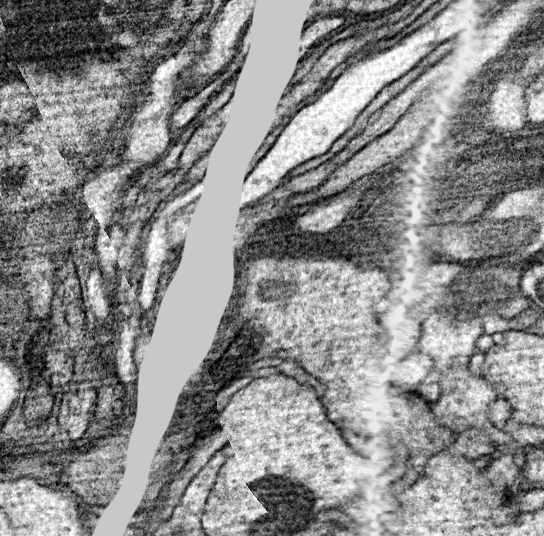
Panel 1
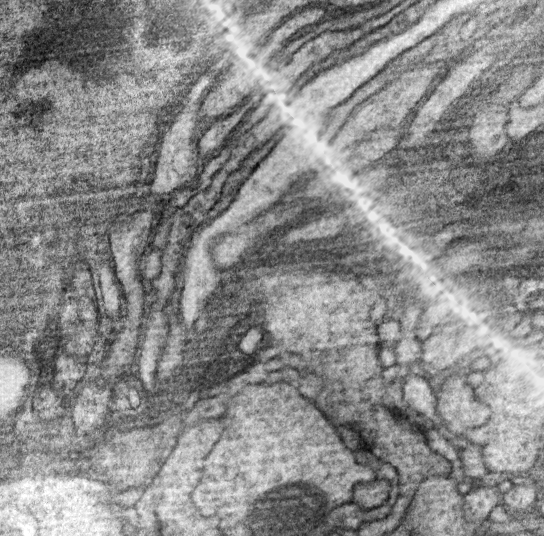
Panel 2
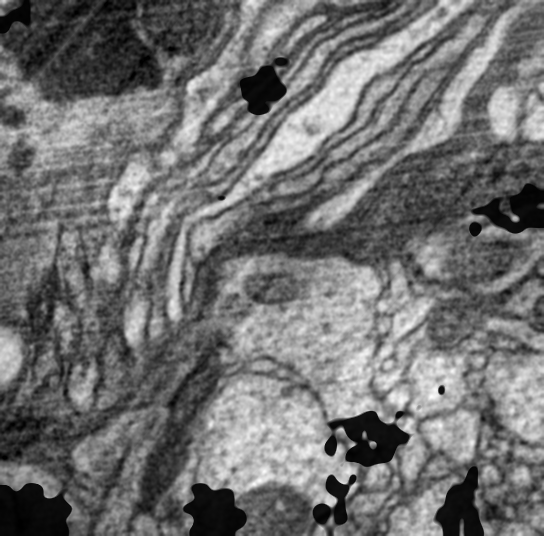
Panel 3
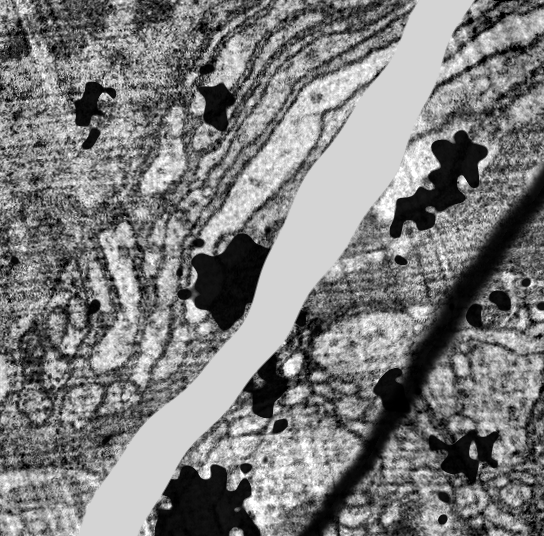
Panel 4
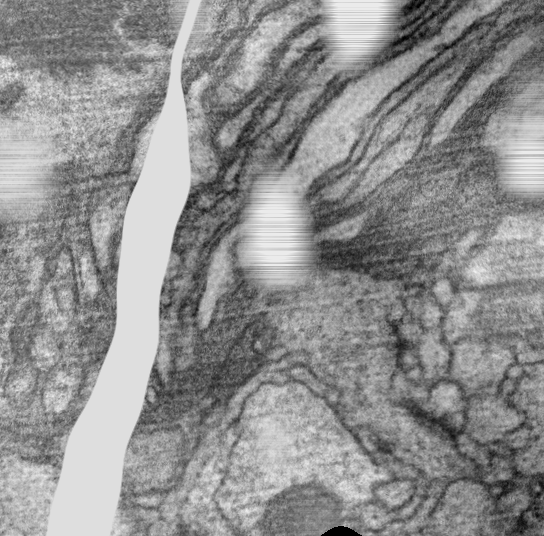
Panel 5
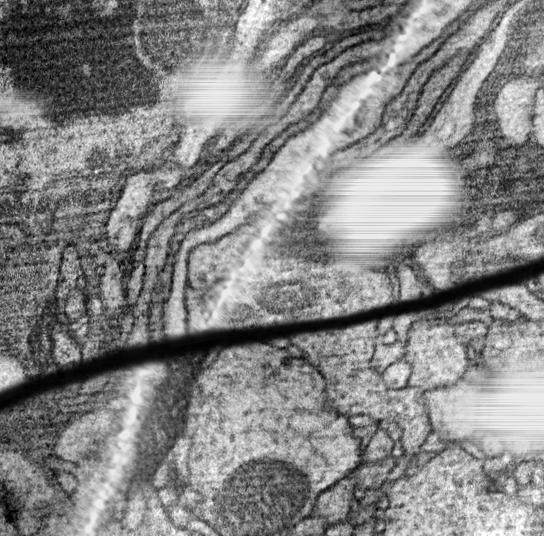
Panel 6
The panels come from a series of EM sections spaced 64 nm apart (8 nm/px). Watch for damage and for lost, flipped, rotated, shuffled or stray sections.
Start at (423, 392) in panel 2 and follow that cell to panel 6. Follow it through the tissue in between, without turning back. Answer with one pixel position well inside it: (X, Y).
(396, 377)

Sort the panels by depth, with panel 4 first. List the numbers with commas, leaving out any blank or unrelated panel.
4, 2, 5, 1, 3, 6

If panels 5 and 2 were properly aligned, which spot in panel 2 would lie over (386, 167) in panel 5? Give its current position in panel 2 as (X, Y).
(359, 157)

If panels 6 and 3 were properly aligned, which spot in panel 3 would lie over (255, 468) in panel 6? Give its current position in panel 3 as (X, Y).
(255, 498)

